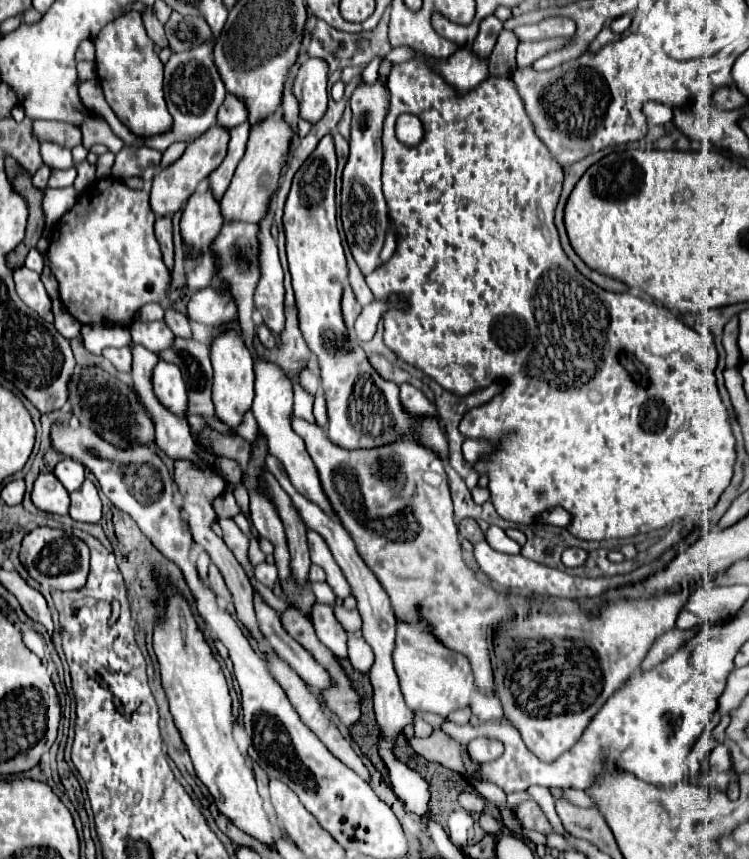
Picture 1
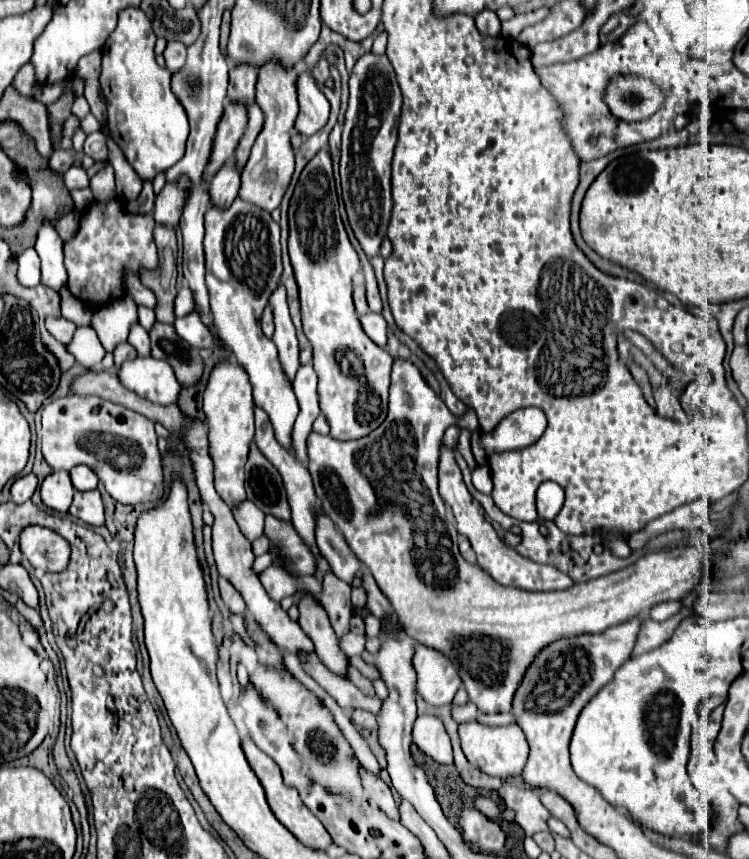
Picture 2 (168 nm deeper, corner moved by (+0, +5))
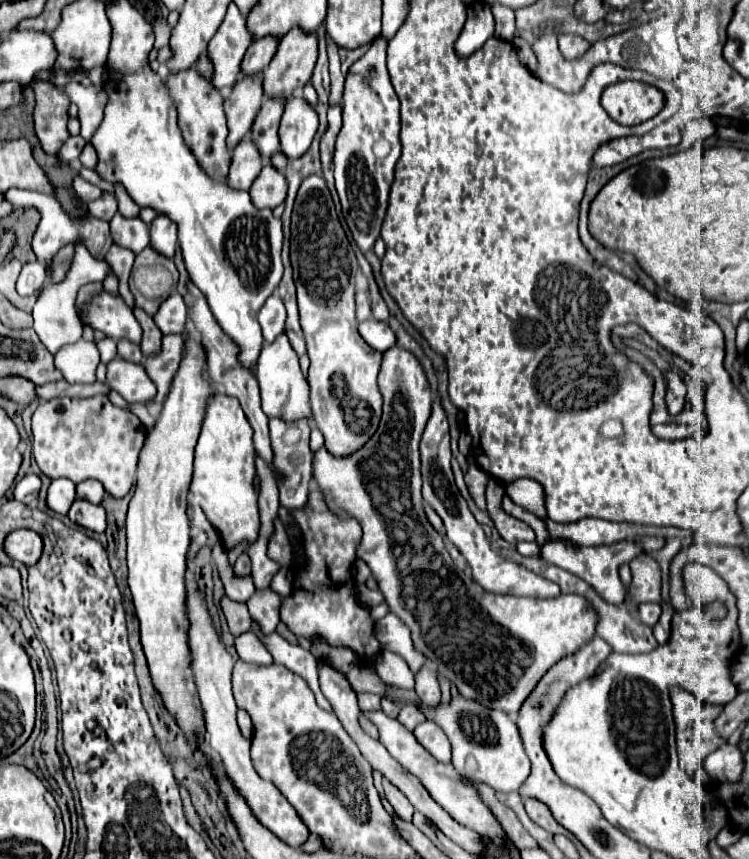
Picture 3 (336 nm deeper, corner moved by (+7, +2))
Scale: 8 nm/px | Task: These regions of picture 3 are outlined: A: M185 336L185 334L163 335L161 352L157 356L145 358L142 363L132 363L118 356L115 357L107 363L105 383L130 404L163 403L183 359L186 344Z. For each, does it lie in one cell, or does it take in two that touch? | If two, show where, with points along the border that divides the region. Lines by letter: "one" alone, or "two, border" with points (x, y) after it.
A: two, border (142, 363), (145, 373), (156, 387), (153, 401)

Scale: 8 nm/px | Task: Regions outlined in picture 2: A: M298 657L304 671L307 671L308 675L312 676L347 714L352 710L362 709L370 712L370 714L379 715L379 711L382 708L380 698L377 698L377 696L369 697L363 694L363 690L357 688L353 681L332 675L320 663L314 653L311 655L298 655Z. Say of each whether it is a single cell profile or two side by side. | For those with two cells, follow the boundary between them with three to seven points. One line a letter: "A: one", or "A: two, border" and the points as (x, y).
A: one

